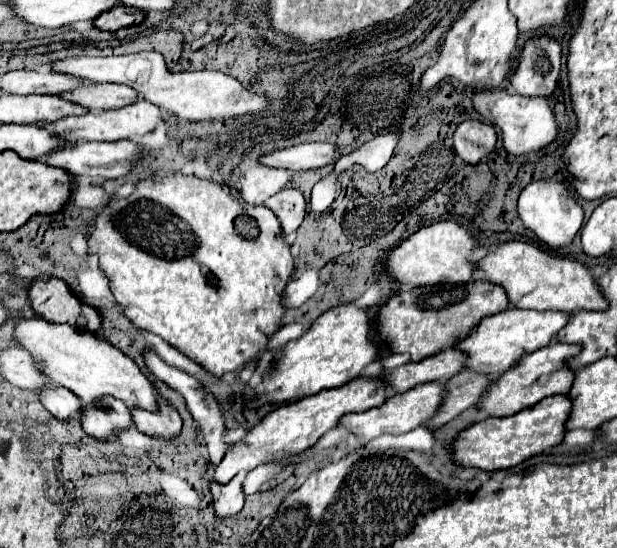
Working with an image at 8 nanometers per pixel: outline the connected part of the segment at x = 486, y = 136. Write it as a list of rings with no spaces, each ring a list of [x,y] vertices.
[[[463,121],[455,129],[455,153],[467,161],[469,165],[477,165],[483,157],[487,157],[497,143],[495,127],[483,121]]]

